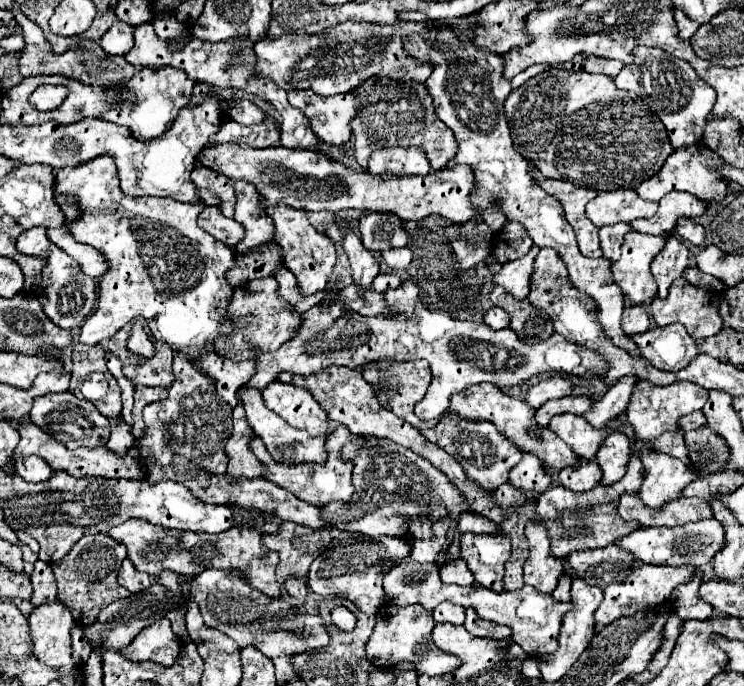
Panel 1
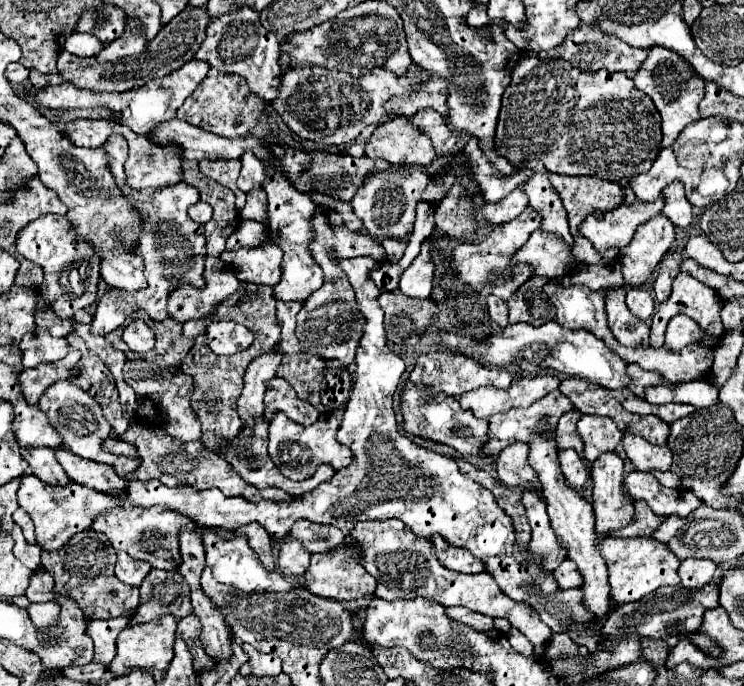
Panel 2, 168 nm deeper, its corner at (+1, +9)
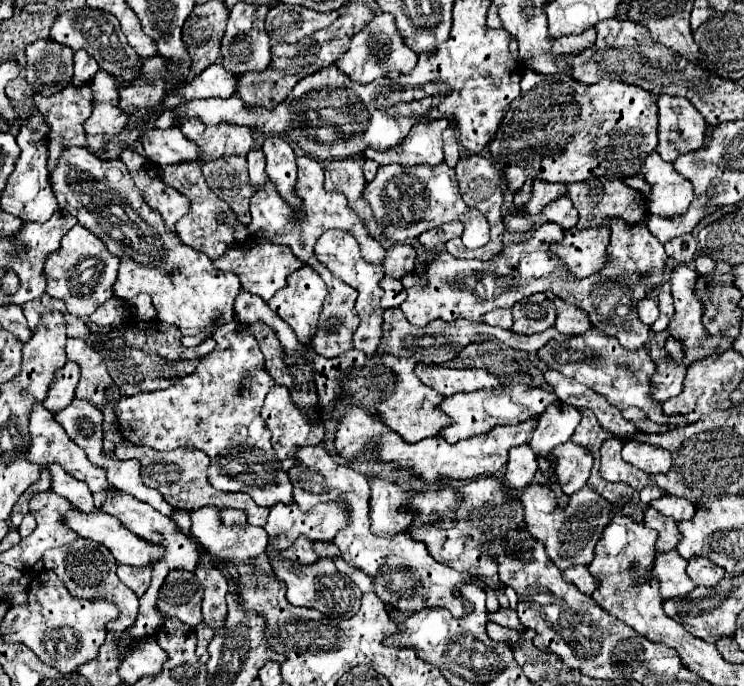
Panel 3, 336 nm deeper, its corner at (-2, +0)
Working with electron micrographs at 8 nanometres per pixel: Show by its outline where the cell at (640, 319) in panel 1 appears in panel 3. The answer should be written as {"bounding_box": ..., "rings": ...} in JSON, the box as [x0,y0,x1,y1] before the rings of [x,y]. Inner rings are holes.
{"bounding_box":[637,297,659,325],"rings":[[[649,297],[641,299],[637,303],[637,313],[639,313],[639,319],[645,323],[645,325],[653,325],[655,319],[659,317],[659,309],[657,309],[657,303]]]}

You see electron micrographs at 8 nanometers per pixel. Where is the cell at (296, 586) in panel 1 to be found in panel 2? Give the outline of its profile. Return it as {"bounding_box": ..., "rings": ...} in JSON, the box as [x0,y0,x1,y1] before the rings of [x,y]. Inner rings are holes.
{"bounding_box":[278,542,310,578],"rings":[[[282,542],[278,550],[278,570],[286,578],[302,576],[310,566],[310,552],[304,550],[302,542]]]}

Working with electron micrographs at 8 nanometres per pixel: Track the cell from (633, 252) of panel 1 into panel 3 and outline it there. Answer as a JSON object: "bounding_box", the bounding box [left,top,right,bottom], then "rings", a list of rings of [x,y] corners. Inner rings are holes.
{"bounding_box":[647,199,707,243],"rings":[[[695,199],[689,207],[689,211],[685,215],[681,215],[681,219],[661,219],[659,215],[653,215],[647,223],[647,229],[659,239],[659,243],[667,243],[677,235],[685,235],[685,233],[693,233],[695,225],[699,223],[699,219],[703,219],[707,213],[703,211],[705,199]]]}

